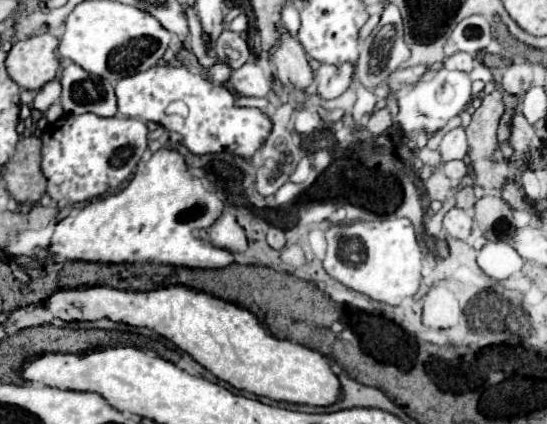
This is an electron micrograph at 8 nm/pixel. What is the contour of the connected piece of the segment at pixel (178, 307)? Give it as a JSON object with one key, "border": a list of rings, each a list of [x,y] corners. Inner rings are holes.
{"border":[[[180,284],[162,286],[148,292],[130,292],[110,286],[84,286],[58,290],[40,302],[40,308],[50,310],[54,316],[64,320],[80,318],[82,312],[88,312],[92,320],[110,318],[130,326],[146,326],[172,340],[216,378],[254,396],[308,406],[330,406],[334,400],[338,400],[338,376],[334,376],[330,358],[290,340],[278,340],[250,310],[202,290]]]}

